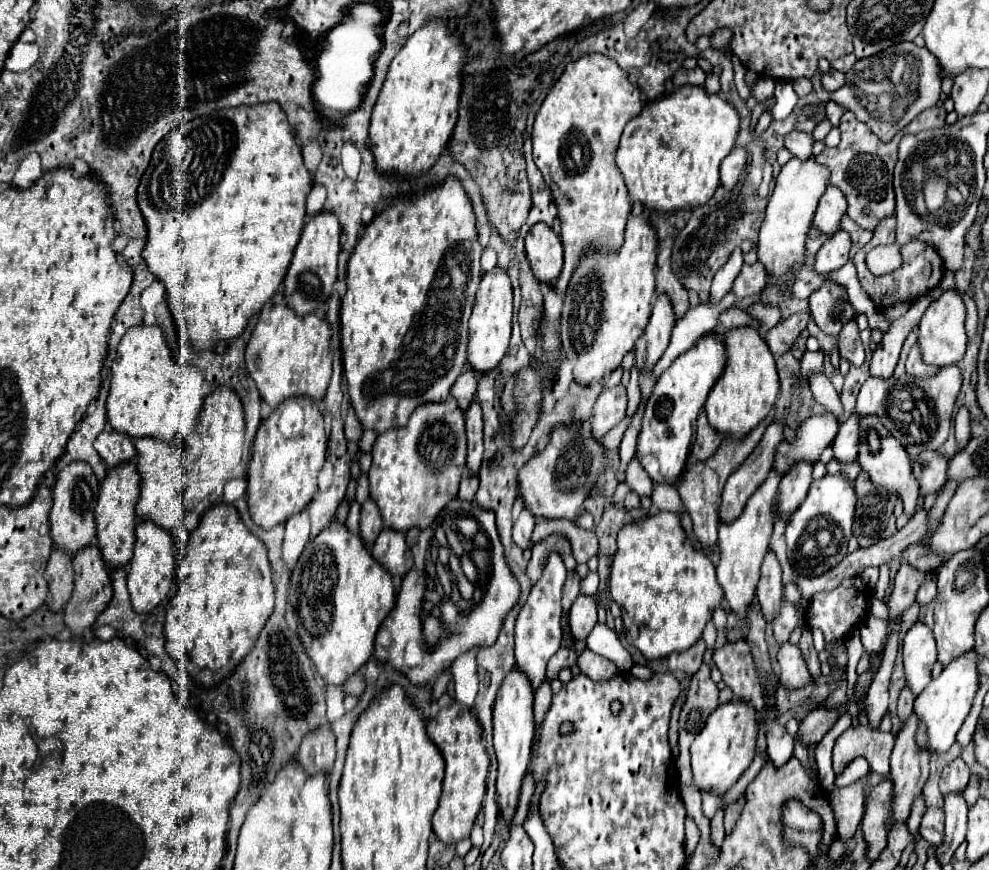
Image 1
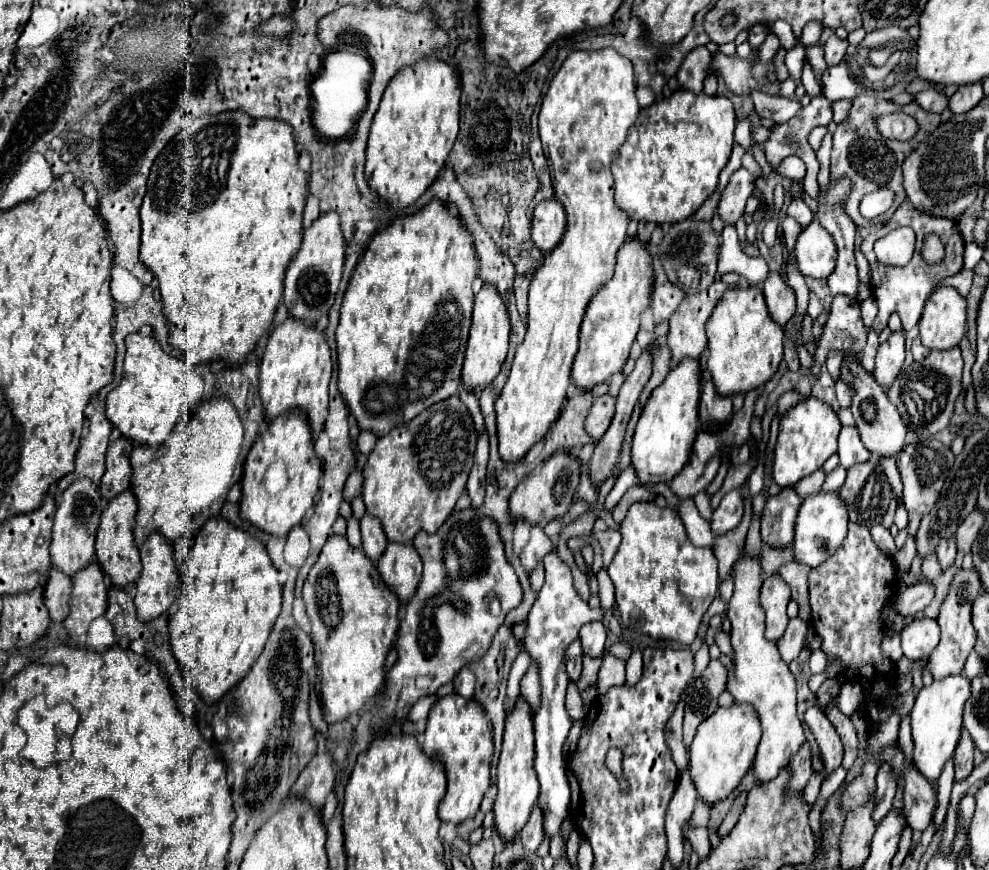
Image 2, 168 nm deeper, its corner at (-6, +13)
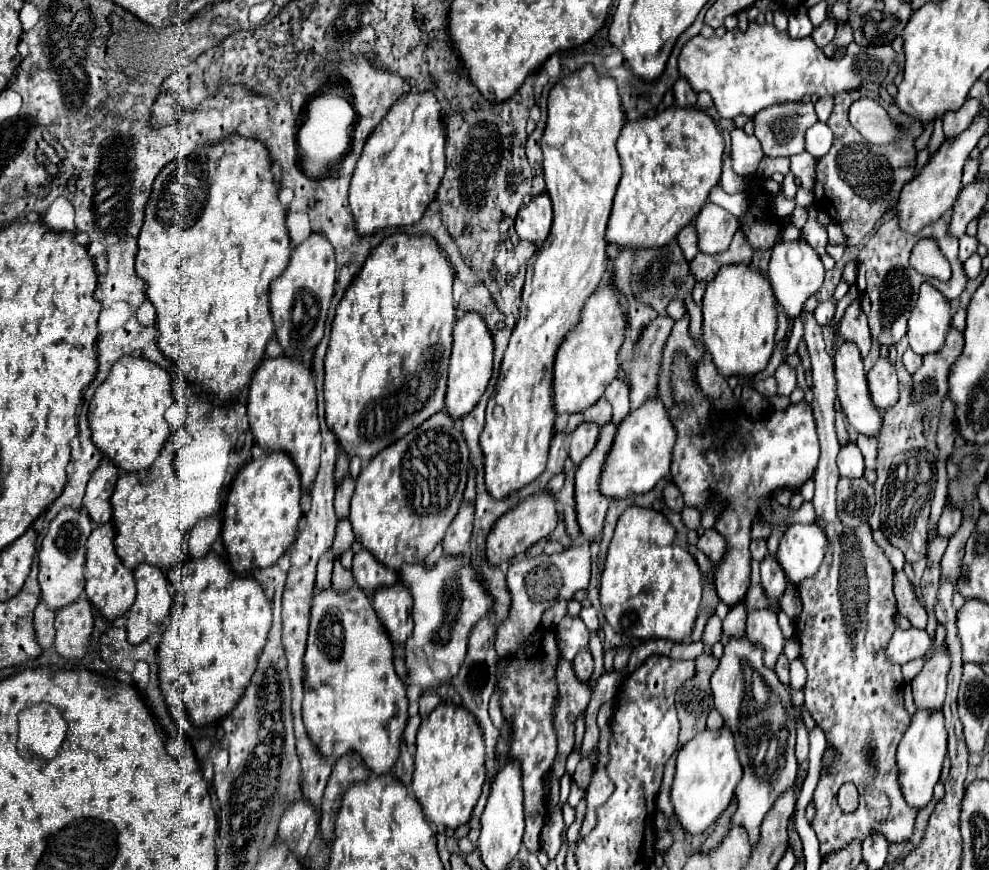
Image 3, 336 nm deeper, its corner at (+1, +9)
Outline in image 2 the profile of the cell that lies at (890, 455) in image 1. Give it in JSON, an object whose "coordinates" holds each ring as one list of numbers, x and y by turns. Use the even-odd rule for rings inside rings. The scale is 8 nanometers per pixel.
{"coordinates":[[846,356,844,358,844,364,842,364,842,372,846,376,846,380,856,388,856,394,852,398,852,414,854,414,854,420,856,420,856,428,860,432,860,438,864,442,864,446,880,456,880,458,886,458,886,456,894,456,898,454,902,448,904,448,904,438,906,438,906,424,902,422,896,406,886,398,886,392,882,386,876,384,874,376,870,372,866,372,858,362,856,358,852,356]]}

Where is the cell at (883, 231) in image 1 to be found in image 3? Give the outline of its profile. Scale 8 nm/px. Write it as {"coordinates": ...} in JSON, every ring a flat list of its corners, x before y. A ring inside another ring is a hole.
{"coordinates":[[893,216,889,222,885,222,869,240,867,244,861,248,859,258,857,258,857,288,859,288,859,302,863,312,869,318,869,328,873,338,883,344,883,346,891,346,897,344,905,332,907,332,907,320,909,314,917,302,917,294,919,294,919,286,931,278,921,276,919,272,915,272,913,268,909,268,909,256,913,246,921,240,921,238,933,238,939,246,939,250,945,254,945,258,949,260,949,264,953,266,953,276,947,282,935,280,935,288,947,298,959,298,961,292,965,290,967,284,967,276,963,272,963,266,957,262,957,238,947,236,947,224,943,220,937,220,929,226,925,226,919,234,907,234,899,230,897,224,897,216],[883,314,889,314,893,318,893,326,891,328,883,328,881,326,881,318]]}

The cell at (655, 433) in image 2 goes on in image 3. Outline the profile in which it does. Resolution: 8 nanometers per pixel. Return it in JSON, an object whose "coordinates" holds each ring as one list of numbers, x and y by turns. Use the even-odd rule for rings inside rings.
{"coordinates":[[649,400,637,410,633,410,617,428,617,434,613,438,613,446,607,454,599,490,605,498,621,500,631,498,637,494,651,492,659,480,669,476,671,468,671,450,675,444,677,432,669,420,667,410,659,400]]}

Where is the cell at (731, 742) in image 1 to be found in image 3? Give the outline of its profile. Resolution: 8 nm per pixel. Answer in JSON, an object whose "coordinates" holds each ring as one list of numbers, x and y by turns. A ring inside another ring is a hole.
{"coordinates":[[729,728,705,730,701,736,685,744,677,754,677,768,671,786,671,804,679,826,689,834,703,834,729,806,741,774,743,770]]}

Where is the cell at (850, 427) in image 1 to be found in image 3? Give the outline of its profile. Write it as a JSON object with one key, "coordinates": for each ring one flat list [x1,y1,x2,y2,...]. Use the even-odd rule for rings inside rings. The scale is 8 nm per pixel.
{"coordinates":[[855,442,847,444,841,448,839,456,837,456,837,466,839,466,839,476,841,478,861,478,863,476,863,456,861,450,857,448]]}

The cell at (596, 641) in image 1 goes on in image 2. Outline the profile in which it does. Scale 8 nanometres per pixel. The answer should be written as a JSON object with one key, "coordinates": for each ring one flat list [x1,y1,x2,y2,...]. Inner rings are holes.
{"coordinates":[[544,558,546,580,542,590,526,618,526,636,524,636,524,650,530,656,530,662,538,666,540,676,540,706,534,712,534,732,536,732,536,774,540,782,540,796,538,806,544,812,544,836,554,838,560,832,562,820,568,816,570,792,568,782,564,776,564,754,562,746,572,726,564,710,564,694,568,686,568,676,564,668,564,654,572,640,578,638,582,624,593,620,603,619,601,606,590,608,572,588,572,574,570,566,560,558]]}

